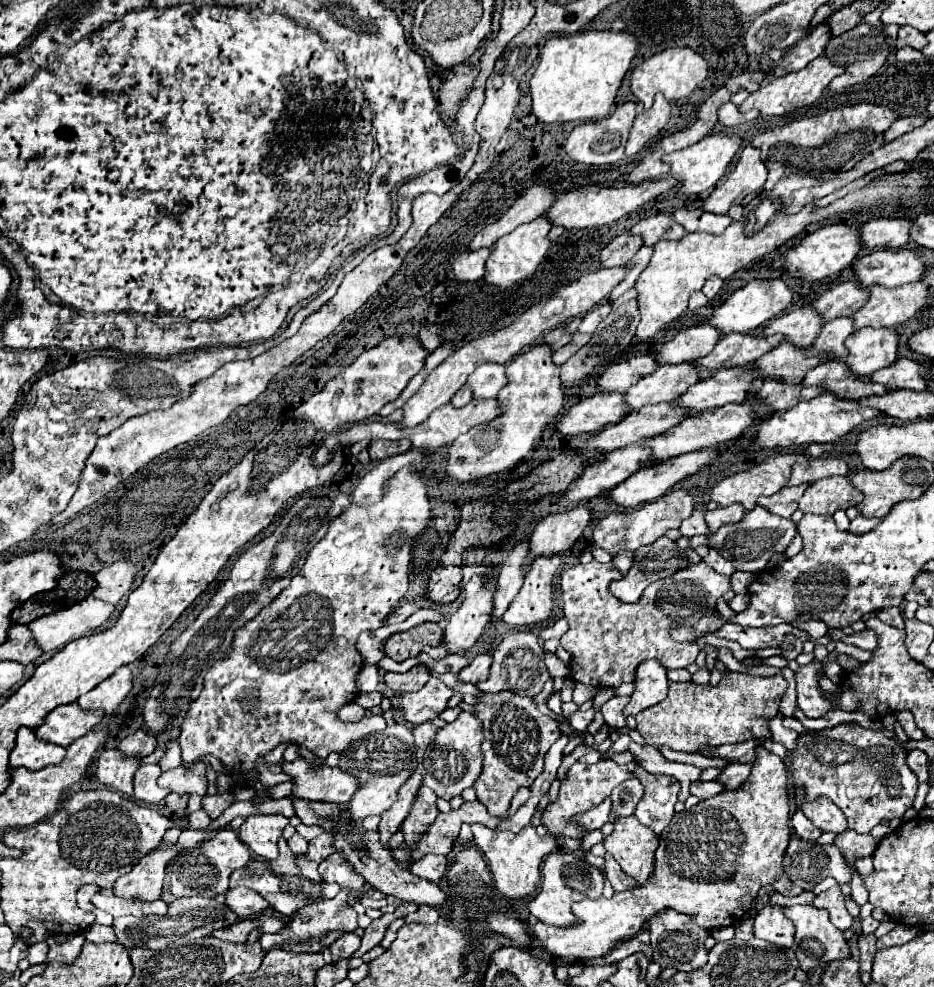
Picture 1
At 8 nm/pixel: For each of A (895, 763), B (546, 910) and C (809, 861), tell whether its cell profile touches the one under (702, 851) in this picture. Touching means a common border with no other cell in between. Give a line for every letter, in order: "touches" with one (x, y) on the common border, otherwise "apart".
A: touches (790, 778)
B: touches (573, 913)
C: touches (784, 855)

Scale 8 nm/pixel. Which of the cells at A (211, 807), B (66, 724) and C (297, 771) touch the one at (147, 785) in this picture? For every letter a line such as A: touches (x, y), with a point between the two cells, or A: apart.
A: apart
B: apart
C: apart

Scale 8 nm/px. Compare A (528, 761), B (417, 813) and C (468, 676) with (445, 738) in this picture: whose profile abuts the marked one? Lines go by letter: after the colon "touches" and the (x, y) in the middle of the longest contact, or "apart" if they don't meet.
A: touches (480, 748)
B: touches (431, 789)
C: apart

